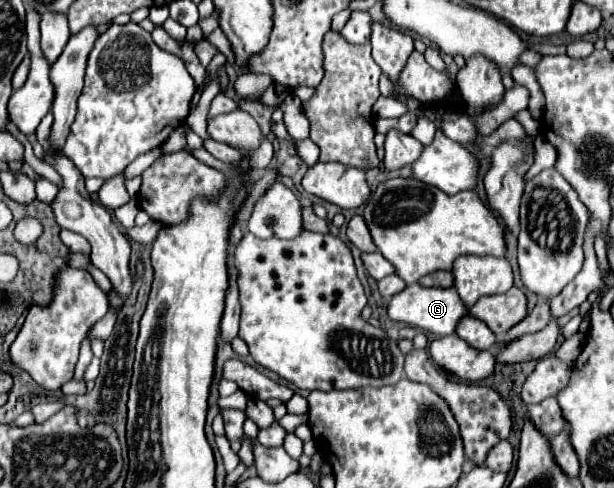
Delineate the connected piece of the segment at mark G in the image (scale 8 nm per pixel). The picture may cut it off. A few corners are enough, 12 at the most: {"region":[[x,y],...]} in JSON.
{"region":[[407,285],[389,317],[437,337],[469,309],[455,287]]}

